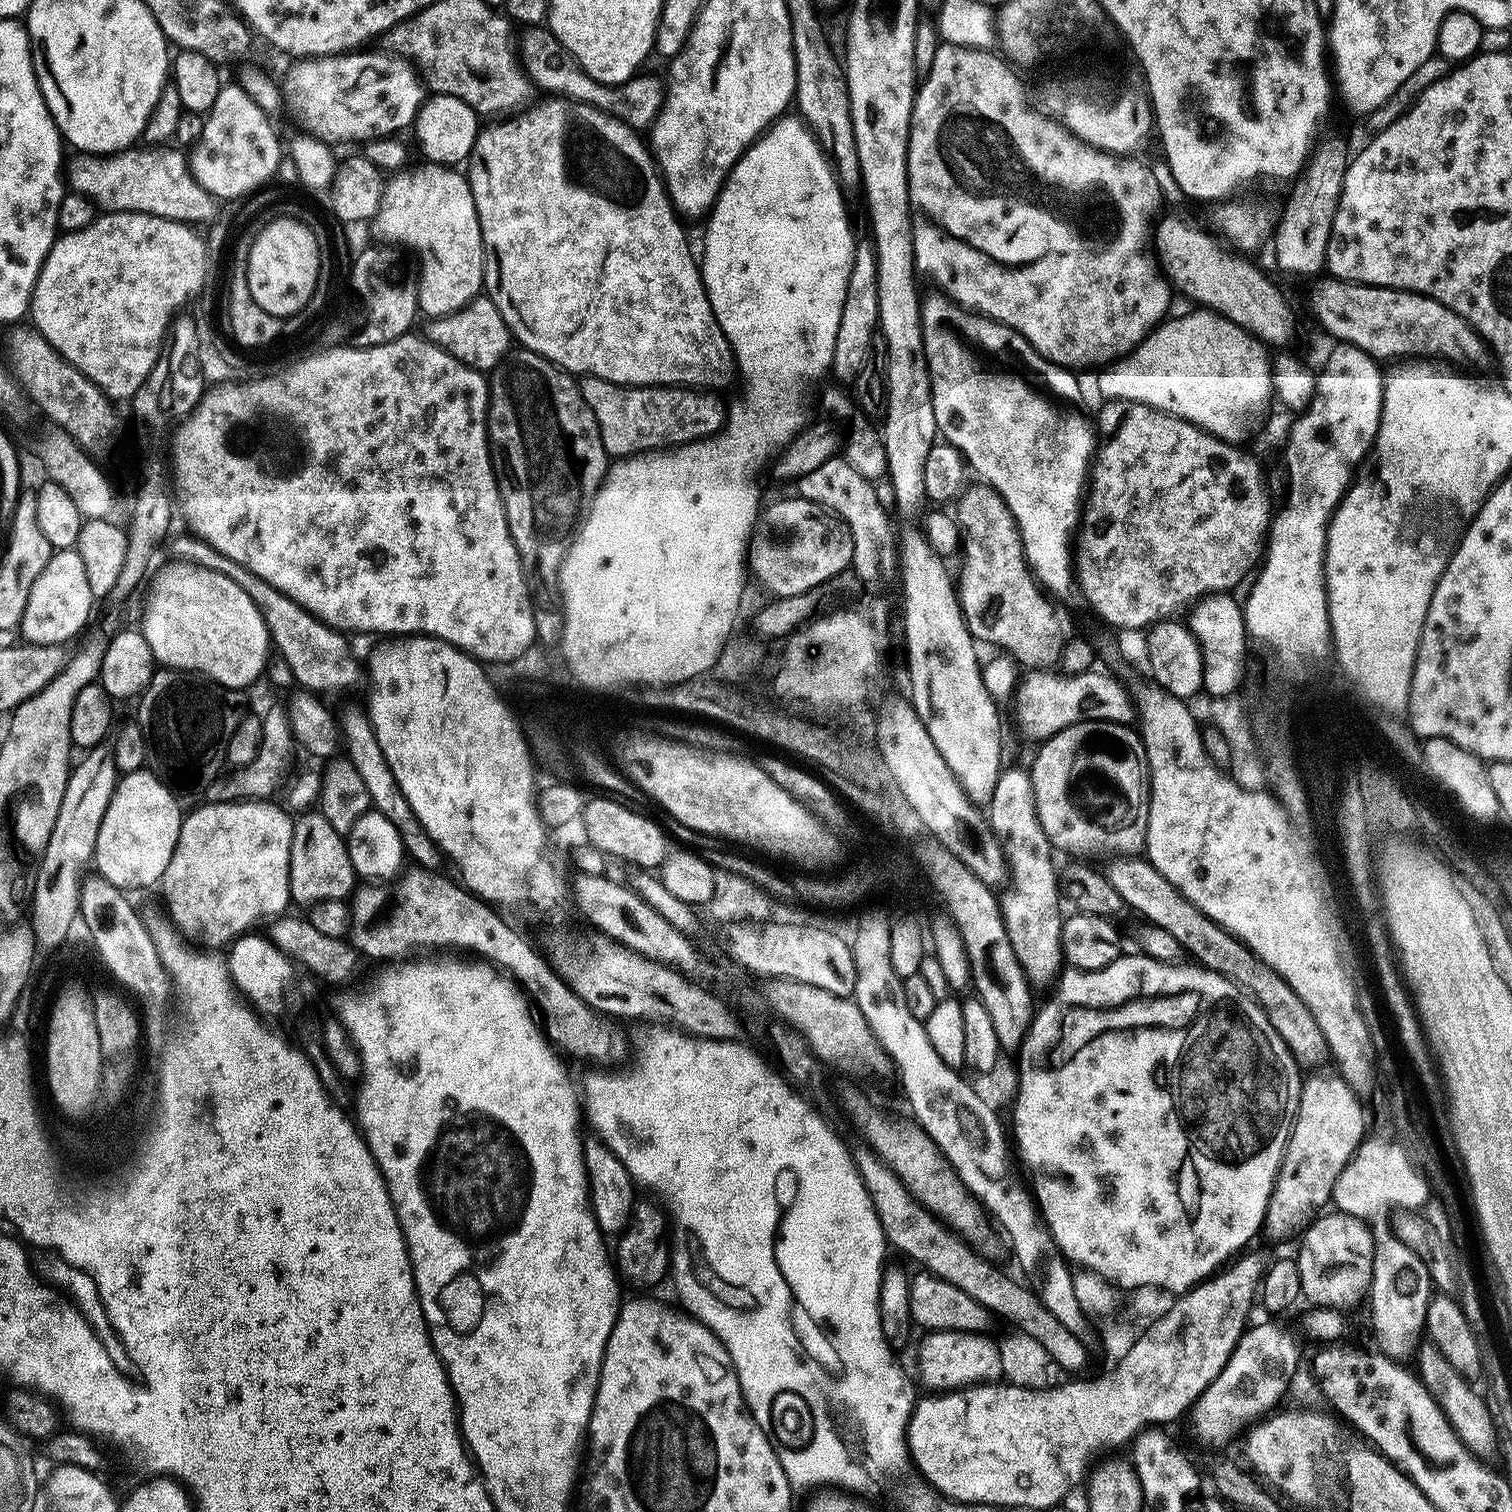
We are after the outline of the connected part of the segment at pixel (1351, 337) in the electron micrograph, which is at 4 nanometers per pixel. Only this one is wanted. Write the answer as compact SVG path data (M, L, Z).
M1327 279L1317 286L1312 304L1320 318L1319 325L1333 341L1353 344L1377 362L1396 360L1399 356L1437 356L1440 360L1461 364L1464 370L1488 368L1494 364L1493 353L1475 328L1433 296Z

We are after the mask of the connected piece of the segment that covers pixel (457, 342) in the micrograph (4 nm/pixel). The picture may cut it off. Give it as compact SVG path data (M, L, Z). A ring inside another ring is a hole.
M481 294L472 300L462 310L446 316L437 316L429 319L427 339L437 344L442 350L446 350L458 362L476 369L477 372L491 373L509 355L514 344L514 337L508 330L508 324L502 318L495 299L486 298Z

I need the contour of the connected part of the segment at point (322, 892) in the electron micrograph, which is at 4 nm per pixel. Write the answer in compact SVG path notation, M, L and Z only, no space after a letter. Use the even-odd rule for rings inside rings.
M308 810L305 816L296 816L292 825L292 841L290 842L290 900L293 905L305 904L311 906L313 904L321 904L324 900L343 900L353 895L354 889L358 884L358 877L354 866L350 862L350 854L348 853L348 841L345 837L338 834L338 830L334 830L334 826L330 826L330 822L326 822L326 818L319 810Z

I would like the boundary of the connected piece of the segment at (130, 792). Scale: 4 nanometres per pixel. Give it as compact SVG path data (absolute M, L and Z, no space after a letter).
M146 768L125 773L117 781L95 843L93 863L97 875L121 890L155 887L159 883L173 857L184 817L174 795Z

